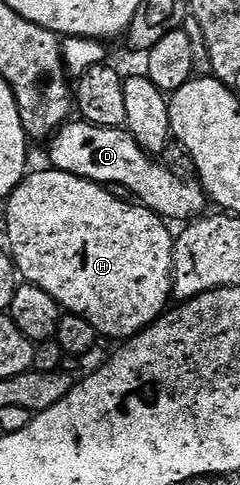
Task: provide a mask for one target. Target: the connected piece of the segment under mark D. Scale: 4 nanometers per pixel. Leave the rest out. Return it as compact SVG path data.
M69 122L51 137L47 145L51 167L58 172L74 174L95 184L111 186L117 184L126 190L145 208L156 213L165 221L184 220L191 222L205 211L206 193L199 183L183 180L164 167L156 164L149 153L144 152L134 142L134 138L124 128L99 128L83 122Z

